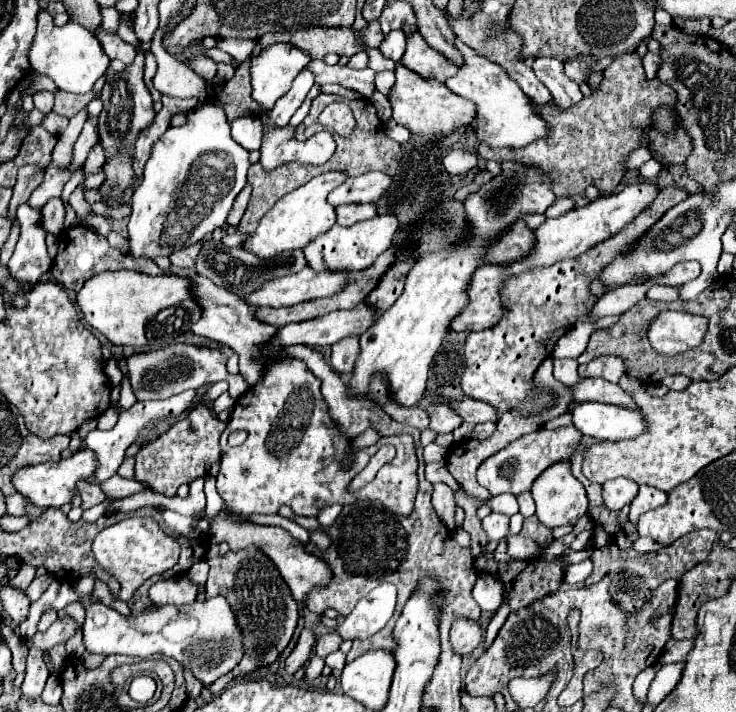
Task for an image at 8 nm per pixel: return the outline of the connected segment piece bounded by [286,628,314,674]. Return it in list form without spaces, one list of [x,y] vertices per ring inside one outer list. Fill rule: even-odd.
[[[304,628],[302,634],[300,634],[300,640],[296,644],[296,648],[286,658],[286,672],[294,674],[296,670],[300,670],[310,660],[312,648],[314,648],[314,632],[310,628]]]

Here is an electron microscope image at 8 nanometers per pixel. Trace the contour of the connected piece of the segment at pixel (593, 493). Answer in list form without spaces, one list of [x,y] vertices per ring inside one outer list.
[[[590,436],[582,437],[582,444],[578,446],[571,459],[571,470],[573,475],[584,484],[586,492],[588,492],[588,500],[590,500],[590,518],[594,522],[594,540],[590,544],[590,560],[594,562],[594,570],[592,574],[586,578],[586,586],[590,584],[596,584],[600,582],[604,576],[610,576],[610,596],[612,600],[616,600],[616,604],[620,604],[620,608],[624,608],[626,612],[634,614],[642,608],[644,602],[650,600],[652,596],[652,590],[658,588],[664,580],[680,580],[680,576],[684,576],[684,572],[674,572],[674,566],[678,570],[688,570],[688,568],[694,568],[696,564],[704,562],[708,558],[708,552],[712,550],[712,544],[714,540],[718,538],[716,532],[712,530],[694,530],[690,532],[688,536],[682,536],[680,540],[676,540],[674,544],[662,548],[660,552],[656,554],[638,554],[636,558],[628,558],[628,548],[626,548],[626,536],[624,532],[616,526],[616,516],[618,512],[610,512],[604,504],[602,504],[602,486],[598,484],[592,484],[588,478],[586,478],[581,472],[582,457],[576,458],[576,453],[582,453],[584,448],[592,444],[602,442],[602,440],[596,440]]]

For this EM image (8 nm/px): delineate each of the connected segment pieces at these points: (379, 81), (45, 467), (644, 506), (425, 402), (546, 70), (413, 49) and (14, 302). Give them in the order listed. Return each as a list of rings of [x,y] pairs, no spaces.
[[[382,71],[376,75],[375,86],[376,89],[383,93],[387,98],[389,97],[389,92],[395,83],[395,74],[392,72],[392,80],[388,80],[391,75],[391,71]]]
[[[82,450],[72,454],[68,460],[58,462],[44,462],[44,464],[32,464],[28,468],[20,468],[16,476],[12,476],[12,486],[18,494],[22,494],[32,506],[38,508],[60,508],[62,504],[70,502],[76,492],[76,482],[80,478],[90,478],[96,468],[96,458],[92,450]]]
[[[640,486],[638,496],[630,504],[630,522],[638,524],[638,520],[634,520],[634,518],[638,518],[640,514],[644,514],[656,506],[662,506],[662,504],[666,504],[666,492],[656,490],[652,486]]]
[[[426,392],[424,398],[420,400],[420,408],[426,408],[430,414],[430,428],[436,432],[452,432],[462,424],[462,418],[446,404],[432,404],[432,396],[436,396],[436,392]]]
[[[536,58],[532,70],[536,78],[540,78],[542,84],[550,90],[554,102],[560,108],[570,108],[572,104],[582,100],[578,84],[574,80],[568,80],[568,76],[564,76],[564,62],[556,58]]]
[[[416,26],[404,27],[403,31],[408,38],[406,38],[406,52],[400,60],[402,66],[406,66],[408,70],[416,72],[422,78],[435,79],[442,83],[458,72],[459,68],[450,64],[440,52],[430,48],[426,40],[418,36]]]
[[[28,204],[18,206],[18,222],[22,226],[20,240],[8,262],[8,272],[18,284],[18,292],[10,296],[10,306],[24,308],[24,294],[32,290],[44,272],[50,270],[52,258],[46,252],[46,230],[40,226],[42,214]]]

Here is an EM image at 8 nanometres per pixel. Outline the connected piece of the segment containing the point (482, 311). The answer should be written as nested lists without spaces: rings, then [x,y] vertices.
[[[484,264],[478,268],[472,276],[472,284],[468,286],[468,304],[452,320],[450,330],[486,330],[502,318],[504,306],[500,300],[500,290],[504,286],[504,266],[506,264]]]

